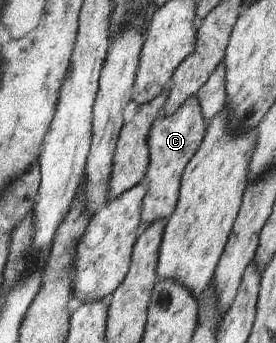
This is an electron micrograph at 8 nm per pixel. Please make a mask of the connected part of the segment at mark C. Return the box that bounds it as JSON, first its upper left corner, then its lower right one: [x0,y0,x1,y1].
[139,95,204,226]

